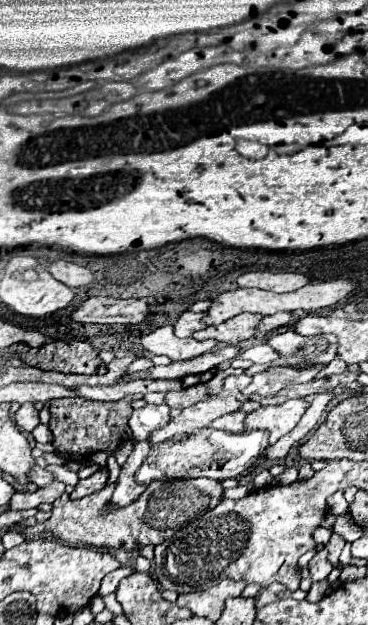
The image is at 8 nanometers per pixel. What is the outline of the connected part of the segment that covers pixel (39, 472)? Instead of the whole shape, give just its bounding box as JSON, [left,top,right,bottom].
[30,466,54,486]

